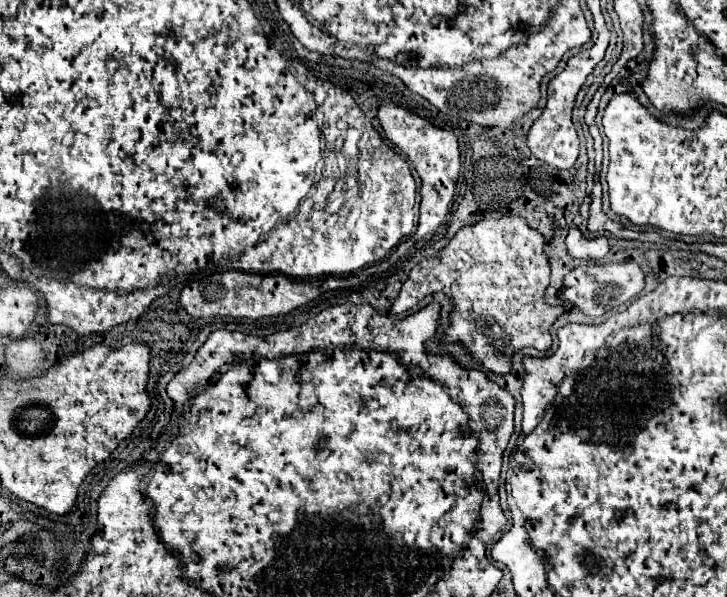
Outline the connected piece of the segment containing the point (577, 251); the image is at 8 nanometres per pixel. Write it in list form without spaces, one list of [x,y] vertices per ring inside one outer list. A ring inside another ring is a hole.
[[[576,226],[570,228],[566,236],[566,248],[572,258],[586,260],[590,264],[600,262],[608,254],[608,240],[602,238],[584,238]]]

